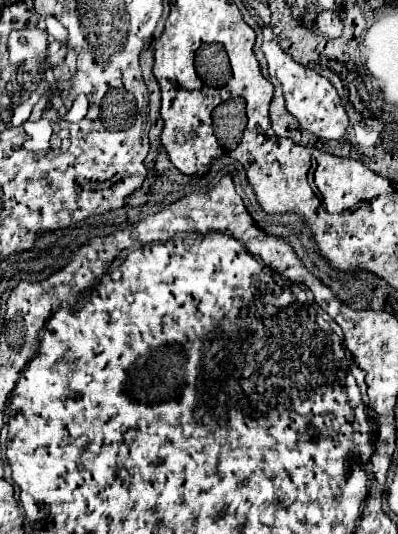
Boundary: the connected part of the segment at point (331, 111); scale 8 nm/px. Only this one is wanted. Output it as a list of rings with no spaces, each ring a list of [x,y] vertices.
[[[263,26],[263,46],[261,48],[263,48],[263,54],[269,62],[269,74],[281,82],[287,110],[297,118],[299,126],[313,132],[317,138],[339,140],[345,134],[349,118],[347,118],[345,108],[341,106],[341,100],[339,100],[333,84],[327,78],[321,78],[317,72],[293,62],[291,56],[287,56],[279,48],[277,36],[271,32],[269,26]]]

